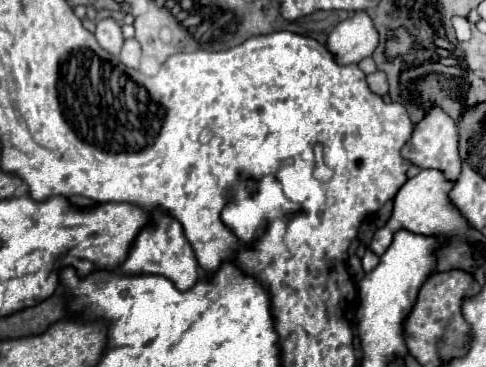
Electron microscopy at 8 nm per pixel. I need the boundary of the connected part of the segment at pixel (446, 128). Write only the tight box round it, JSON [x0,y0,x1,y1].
[402,108,460,182]

